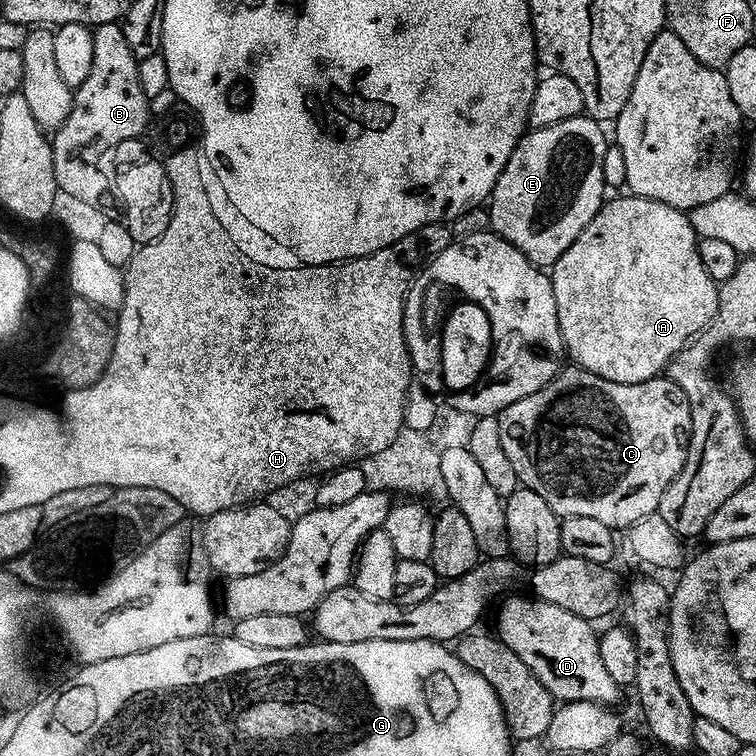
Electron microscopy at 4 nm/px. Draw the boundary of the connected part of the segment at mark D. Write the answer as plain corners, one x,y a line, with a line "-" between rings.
504,606
501,607
498,616
500,617
499,637
513,652
520,653
521,661
528,658
532,652
544,650
544,660
530,662
529,669
546,686
547,692
555,701
565,704
592,700
606,706
614,704
612,702
618,696
618,686
606,666
607,661
600,649
598,636
590,636
586,632
580,634
580,630
572,630
568,634
558,630
558,632
550,632
548,635
537,635
538,629
532,628
530,612
521,616
510,614

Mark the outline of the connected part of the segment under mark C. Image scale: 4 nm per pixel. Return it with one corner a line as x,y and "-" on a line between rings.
583,370
565,371
556,377
551,384
547,384
538,394
530,394
522,402
510,406
501,412
498,419
502,432
502,450
506,450
511,465
514,466
514,474
518,474
521,485
527,491
541,496
547,504
553,508
556,515
561,518
598,518
598,522
606,522
613,530
631,529
633,526
645,521
649,516
657,515
659,504
663,496
660,488
667,491
673,481
683,470
680,464
680,448
676,445
676,428
672,428
672,408
668,408
668,398
672,394
667,379
657,378
646,383
644,388
621,388
606,378
595,376
594,373

